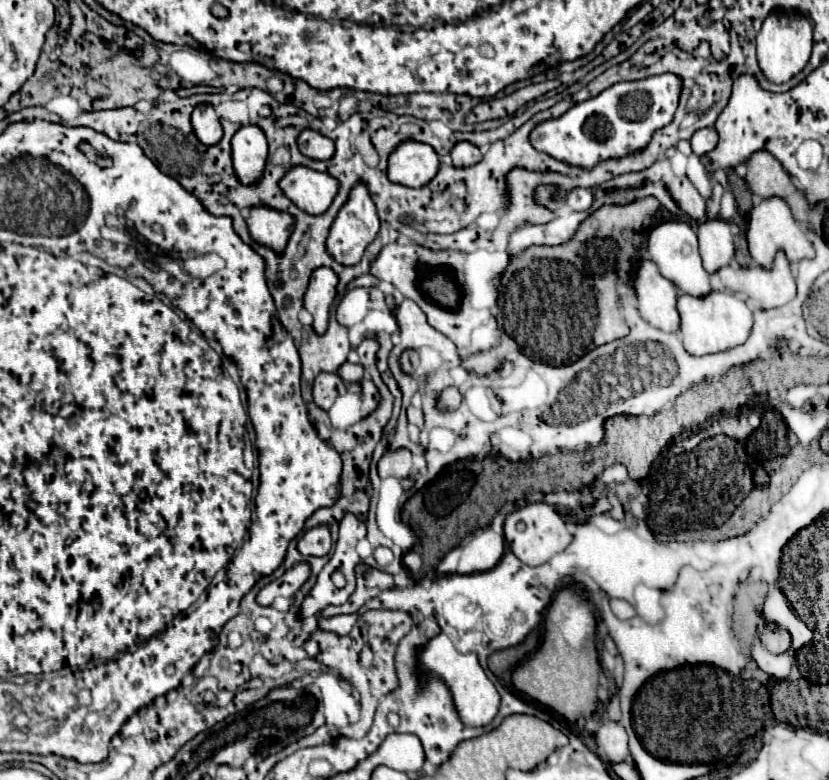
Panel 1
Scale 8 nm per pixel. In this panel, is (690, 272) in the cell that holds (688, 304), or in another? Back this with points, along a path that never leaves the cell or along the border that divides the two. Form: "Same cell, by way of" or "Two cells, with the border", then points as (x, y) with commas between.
Two cells, with the border (679, 292), (688, 293), (688, 295), (702, 296), (710, 293), (710, 291), (713, 288)

